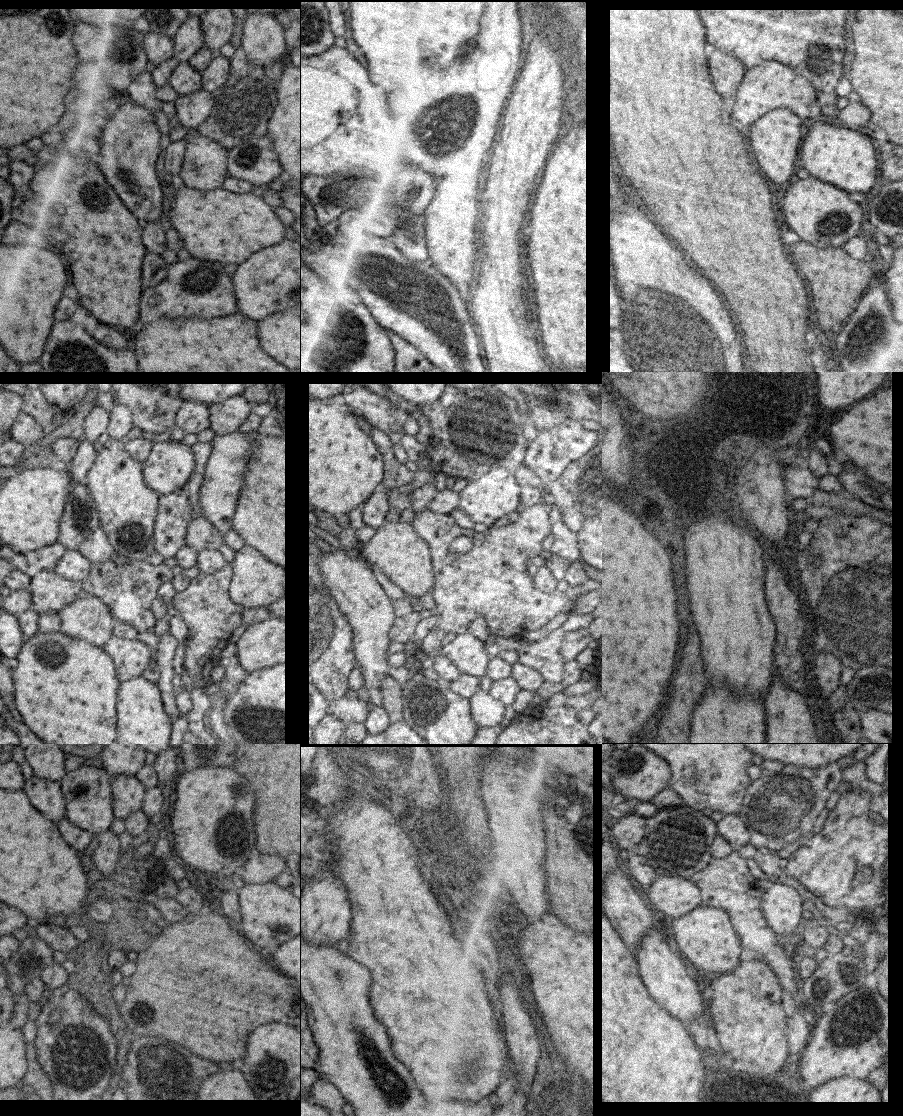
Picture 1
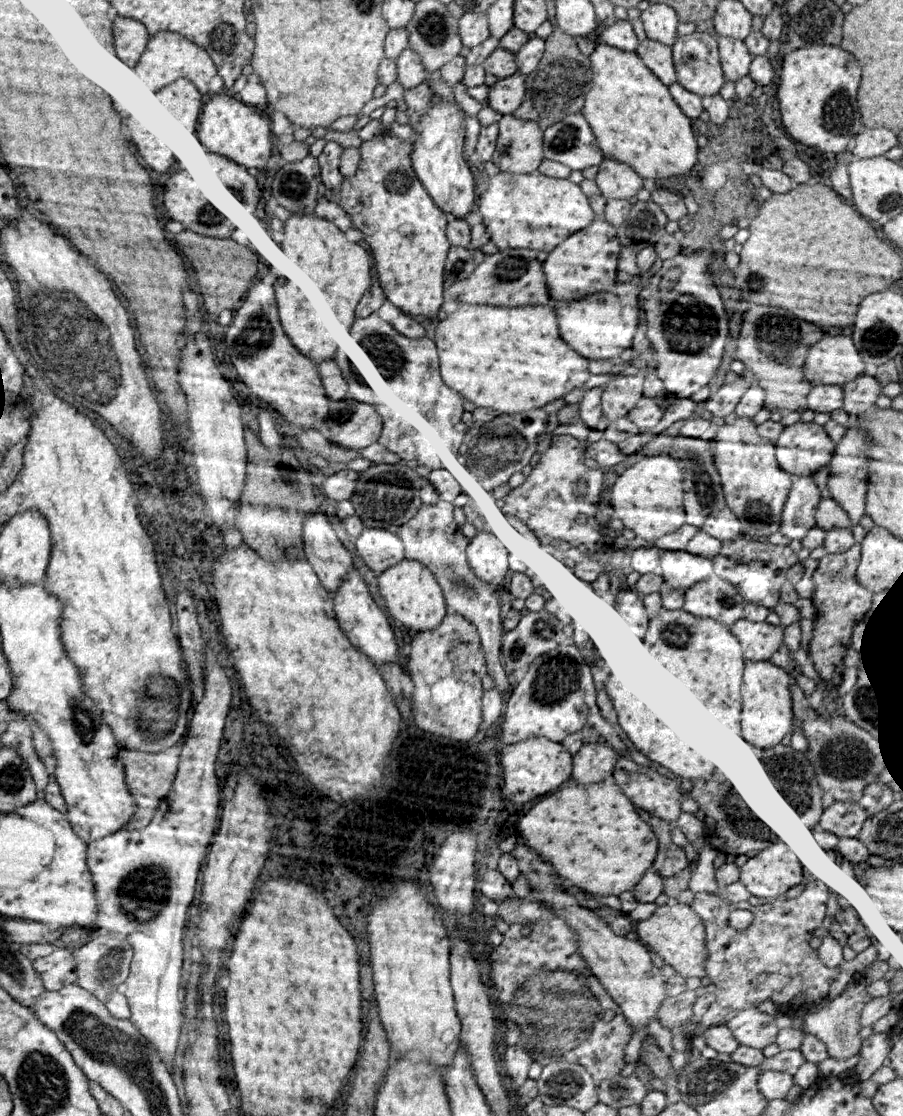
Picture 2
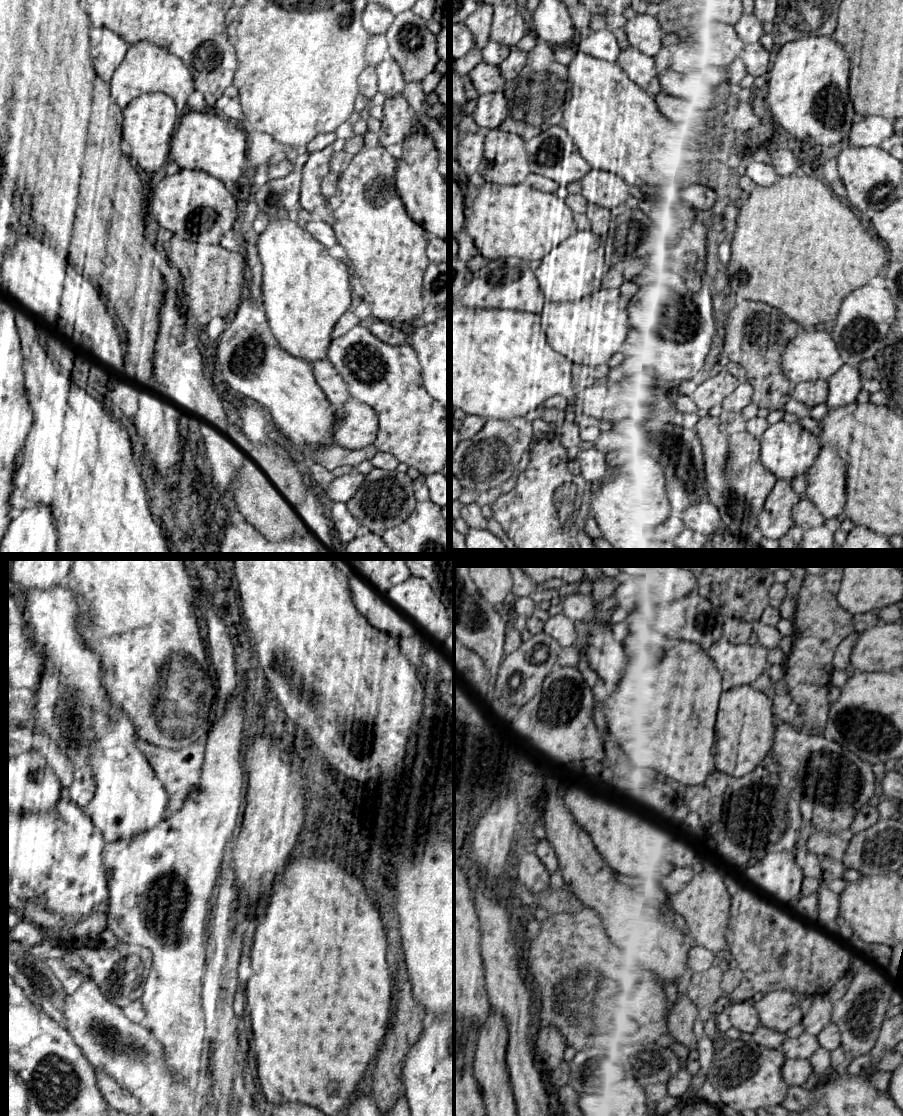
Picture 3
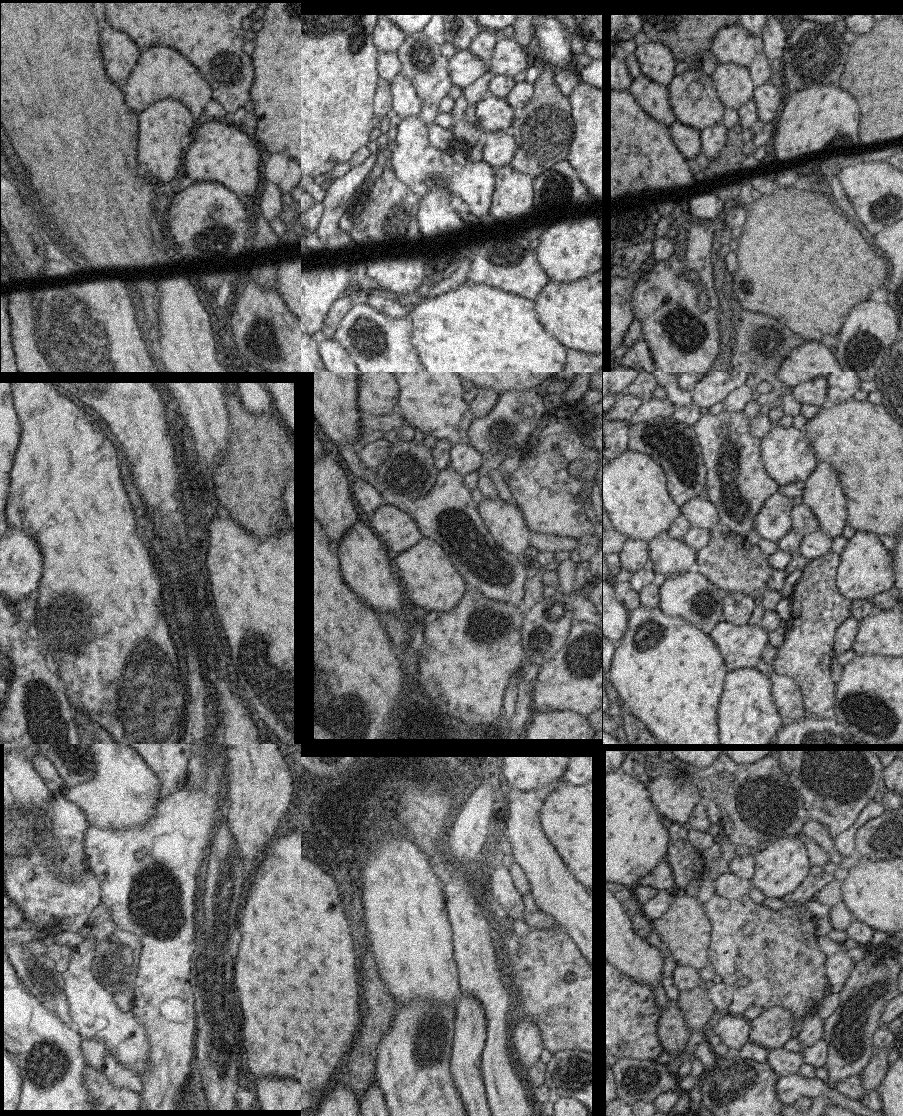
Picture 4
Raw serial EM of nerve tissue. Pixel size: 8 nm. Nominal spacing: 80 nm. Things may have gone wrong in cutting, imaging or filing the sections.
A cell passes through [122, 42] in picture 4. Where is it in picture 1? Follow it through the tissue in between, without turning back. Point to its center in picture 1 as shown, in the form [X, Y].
[729, 72]

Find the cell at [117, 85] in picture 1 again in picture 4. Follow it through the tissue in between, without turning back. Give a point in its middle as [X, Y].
[420, 59]

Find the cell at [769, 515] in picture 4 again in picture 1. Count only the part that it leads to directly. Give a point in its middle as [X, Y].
[174, 515]

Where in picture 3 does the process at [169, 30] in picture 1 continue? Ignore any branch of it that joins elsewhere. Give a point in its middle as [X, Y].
[457, 4]

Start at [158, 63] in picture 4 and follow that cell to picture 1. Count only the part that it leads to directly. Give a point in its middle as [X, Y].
[769, 86]

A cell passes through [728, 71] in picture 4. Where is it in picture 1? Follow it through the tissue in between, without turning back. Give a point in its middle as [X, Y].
[128, 795]

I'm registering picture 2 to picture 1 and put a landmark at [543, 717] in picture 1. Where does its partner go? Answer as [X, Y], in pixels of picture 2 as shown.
[830, 1087]

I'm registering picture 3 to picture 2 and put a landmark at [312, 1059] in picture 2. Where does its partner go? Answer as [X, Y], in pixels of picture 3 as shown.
[343, 1049]

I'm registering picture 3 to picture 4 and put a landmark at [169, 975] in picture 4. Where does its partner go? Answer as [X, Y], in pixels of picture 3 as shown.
[177, 992]

